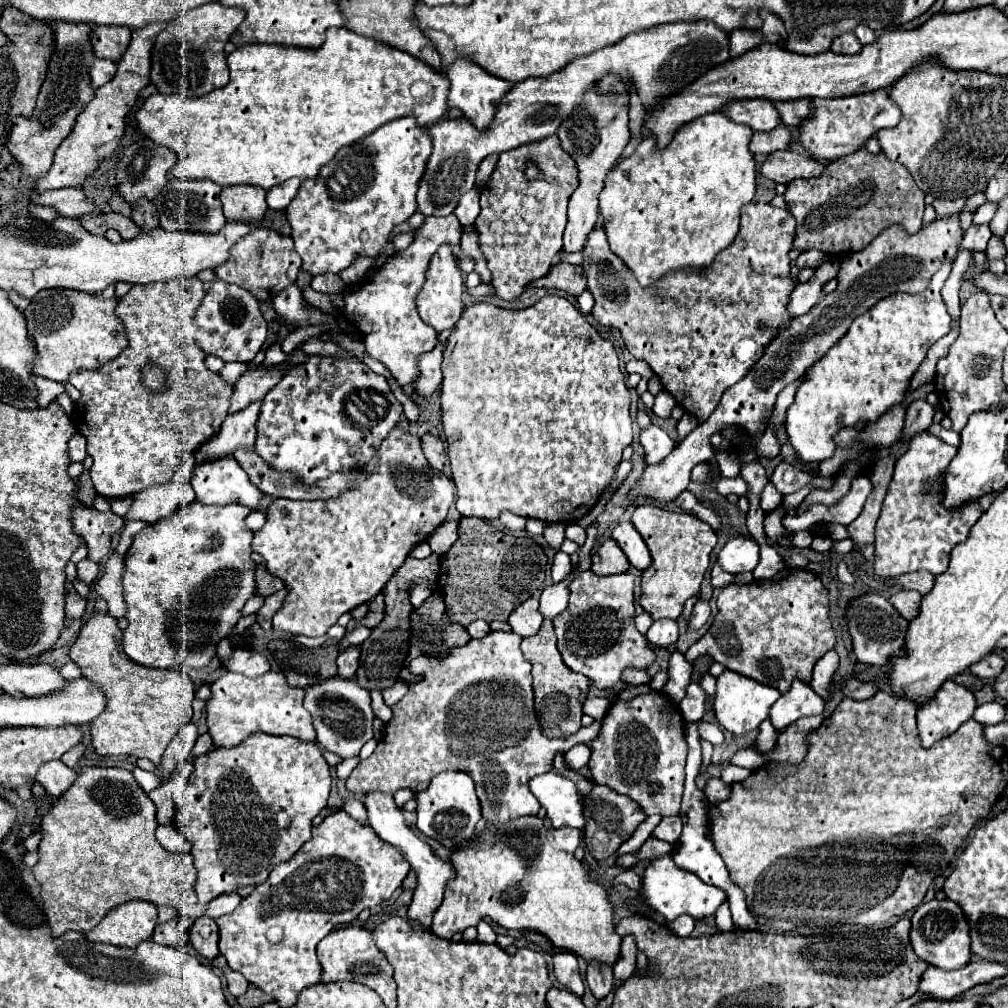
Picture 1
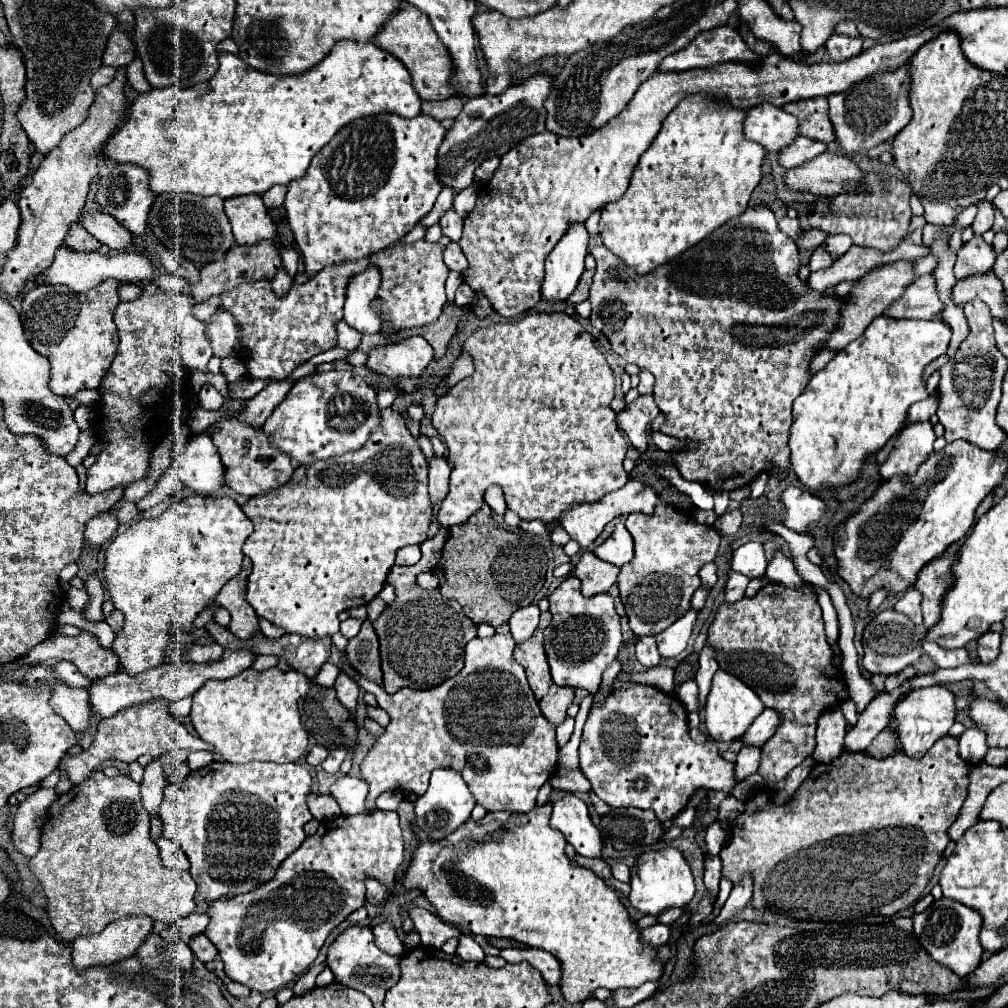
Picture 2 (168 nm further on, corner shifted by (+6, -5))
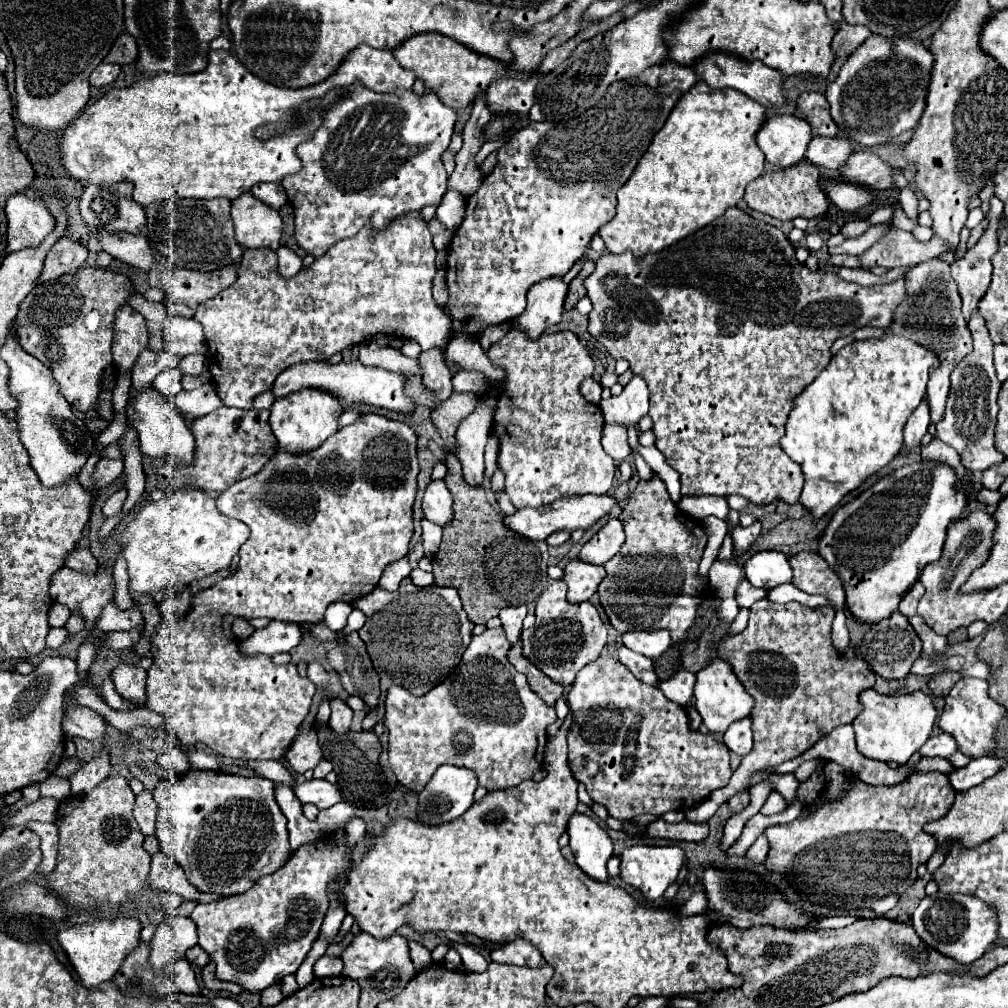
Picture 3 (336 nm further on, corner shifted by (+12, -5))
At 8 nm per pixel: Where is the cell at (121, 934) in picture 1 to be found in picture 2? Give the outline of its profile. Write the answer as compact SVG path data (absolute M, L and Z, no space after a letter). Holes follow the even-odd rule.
M128 916L124 920L116 920L110 922L100 934L94 936L78 936L72 942L72 960L74 960L74 968L82 974L94 966L108 966L114 962L120 962L124 958L134 956L134 952L138 950L138 946L146 940L146 936L152 930L152 920L146 916Z

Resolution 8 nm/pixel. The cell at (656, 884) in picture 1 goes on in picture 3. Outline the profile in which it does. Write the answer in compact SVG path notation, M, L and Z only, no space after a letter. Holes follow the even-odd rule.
M636 844L636 846L630 846L622 852L620 856L620 864L622 864L622 872L620 872L620 878L634 886L636 890L640 890L640 894L646 898L646 900L658 900L666 888L670 884L676 882L684 862L686 862L686 854L680 846L646 846L646 844Z

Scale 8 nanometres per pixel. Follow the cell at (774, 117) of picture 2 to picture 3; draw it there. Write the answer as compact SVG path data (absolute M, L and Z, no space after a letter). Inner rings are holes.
M776 114L762 122L756 132L756 144L770 164L788 168L804 158L808 140L812 140L810 126L792 114Z

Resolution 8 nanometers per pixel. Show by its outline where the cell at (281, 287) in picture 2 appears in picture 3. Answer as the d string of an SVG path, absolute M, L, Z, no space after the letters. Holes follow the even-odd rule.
M280 246L276 250L276 254L278 254L278 272L280 272L280 276L292 278L292 276L296 276L296 272L300 272L302 260L290 248Z

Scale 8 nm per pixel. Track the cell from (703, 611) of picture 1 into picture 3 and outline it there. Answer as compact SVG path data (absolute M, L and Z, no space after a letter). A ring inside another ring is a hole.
M634 630L622 634L622 644L642 656L656 660L670 648L672 638L670 638L670 630L652 630L652 632Z

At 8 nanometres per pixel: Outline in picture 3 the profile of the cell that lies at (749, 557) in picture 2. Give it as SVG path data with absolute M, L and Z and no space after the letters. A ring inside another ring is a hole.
M760 550L744 562L746 578L752 586L770 590L792 580L788 558L778 550Z

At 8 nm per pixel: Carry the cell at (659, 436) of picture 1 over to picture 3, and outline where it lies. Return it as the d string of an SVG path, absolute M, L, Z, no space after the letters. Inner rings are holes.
M634 376L620 396L602 400L600 410L606 424L620 424L624 428L638 426L638 422L648 414L648 388L642 376Z

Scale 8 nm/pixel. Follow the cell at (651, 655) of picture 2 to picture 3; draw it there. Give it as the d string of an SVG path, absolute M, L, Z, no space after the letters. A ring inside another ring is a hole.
M622 646L622 648L618 650L618 654L620 654L618 660L620 660L636 678L640 678L644 684L650 684L650 686L658 686L658 684L660 684L656 672L654 672L654 662L652 662L650 658L642 656L642 654L636 654L636 652L628 650L626 646Z

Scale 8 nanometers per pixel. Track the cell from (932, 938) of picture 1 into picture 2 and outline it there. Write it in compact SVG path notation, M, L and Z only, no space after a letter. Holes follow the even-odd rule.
M942 896L940 900L934 900L922 914L914 914L912 920L914 920L914 934L918 936L920 944L928 950L928 954L942 966L954 970L958 976L962 978L970 976L970 972L974 972L974 968L978 968L978 964L982 962L984 948L978 940L982 916L978 916L974 908Z

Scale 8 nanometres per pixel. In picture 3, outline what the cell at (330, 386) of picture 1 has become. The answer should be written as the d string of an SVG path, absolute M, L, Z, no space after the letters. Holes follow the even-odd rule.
M304 388L300 392L292 392L280 400L276 400L270 408L270 428L272 434L278 438L278 444L286 452L310 452L318 448L326 438L336 434L338 428L338 418L344 412L340 400L320 388Z

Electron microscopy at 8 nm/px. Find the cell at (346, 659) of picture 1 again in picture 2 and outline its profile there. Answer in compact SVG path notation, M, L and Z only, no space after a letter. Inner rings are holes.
M340 674L338 680L336 680L334 690L336 690L336 696L338 696L338 700L342 702L342 706L348 708L350 712L354 712L354 708L356 708L356 698L358 698L358 690L360 690L358 684L356 684L350 676Z

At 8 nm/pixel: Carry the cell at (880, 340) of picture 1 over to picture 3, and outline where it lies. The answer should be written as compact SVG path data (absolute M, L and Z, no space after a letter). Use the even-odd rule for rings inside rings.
M884 332L882 338L868 338L868 340L856 340L848 346L844 346L838 354L832 356L830 364L820 372L820 376L808 384L802 394L798 394L794 398L794 406L792 406L792 412L788 414L788 420L786 420L786 434L780 438L780 444L782 444L782 450L802 466L802 472L804 472L804 490L802 490L802 496L800 496L800 502L804 504L804 508L808 508L816 518L824 516L828 510L832 510L848 492L852 492L854 488L858 488L868 476L876 474L882 466L886 466L902 448L902 430L904 430L904 424L906 420L910 418L910 414L918 408L920 400L926 398L926 384L928 384L928 372L930 368L936 368L940 364L938 356L924 348L922 344L914 342L914 340L908 340L908 338L902 338L902 336L896 336L892 332Z

